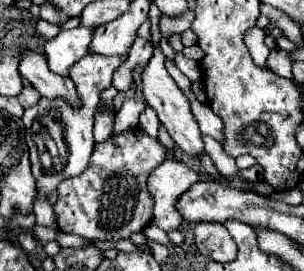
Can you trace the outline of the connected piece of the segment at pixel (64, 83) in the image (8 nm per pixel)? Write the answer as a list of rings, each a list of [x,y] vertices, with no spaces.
[[[25,50],[21,64],[19,64],[19,72],[25,80],[31,82],[33,88],[37,88],[41,92],[41,96],[45,96],[49,100],[63,98],[63,100],[67,100],[69,106],[79,108],[79,96],[77,96],[75,84],[69,78],[53,74],[47,68],[47,58],[43,54]]]

